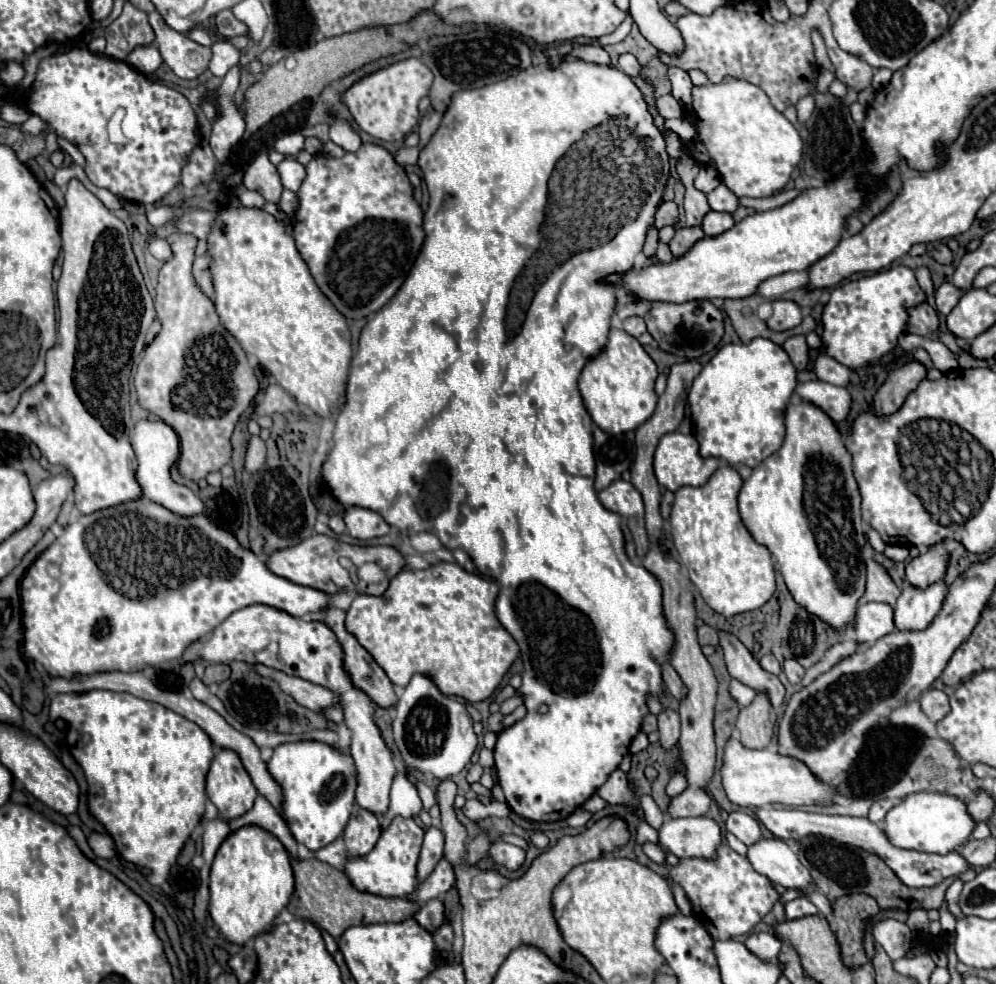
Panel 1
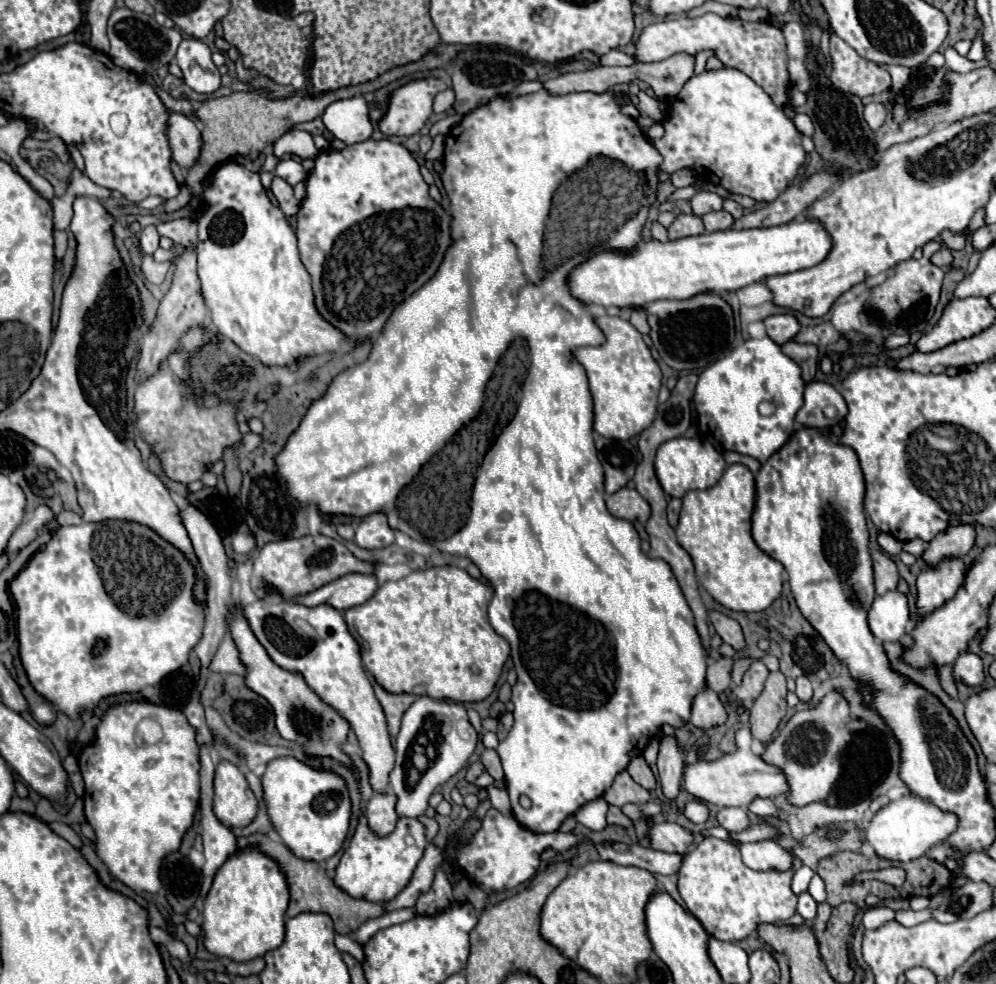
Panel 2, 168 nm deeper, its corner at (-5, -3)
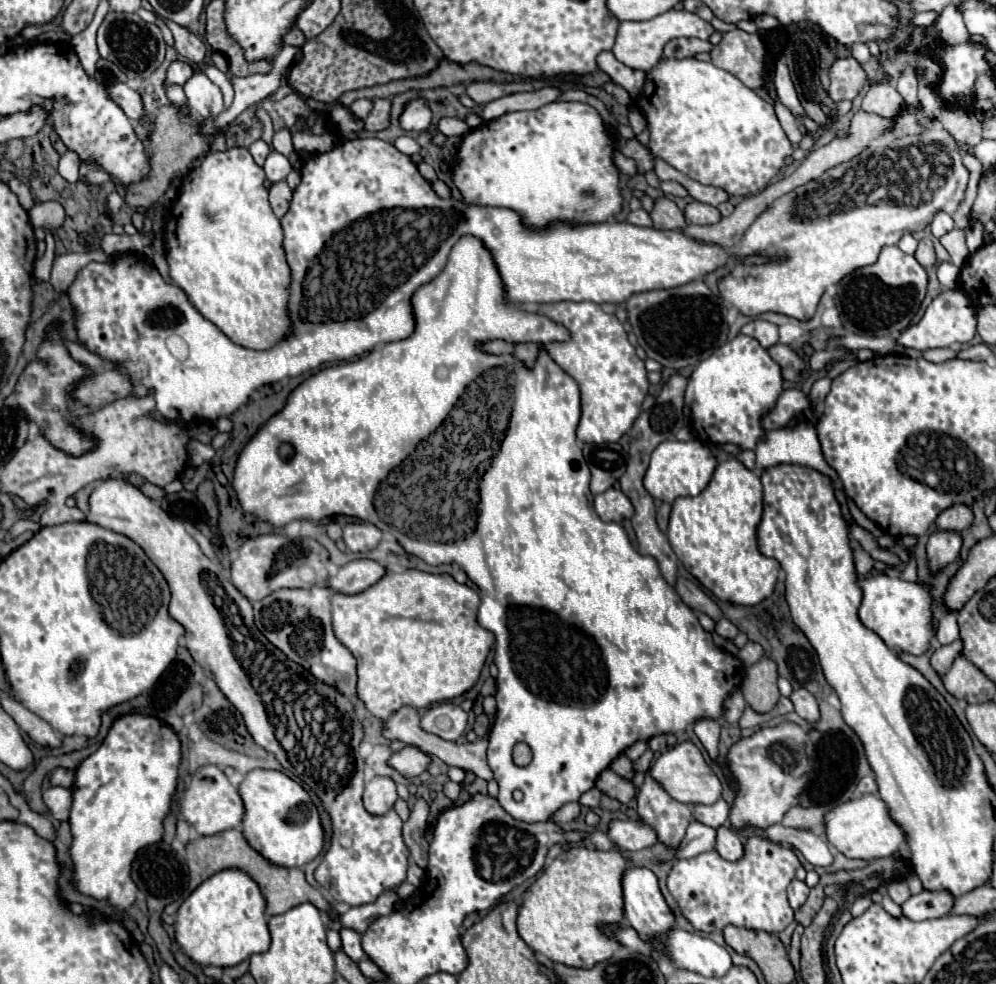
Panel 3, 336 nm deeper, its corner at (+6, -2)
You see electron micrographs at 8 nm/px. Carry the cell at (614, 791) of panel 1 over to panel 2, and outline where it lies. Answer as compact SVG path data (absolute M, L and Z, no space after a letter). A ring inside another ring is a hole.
M706 837L700 845L696 845L694 849L690 849L684 857L684 863L678 871L678 891L680 897L684 899L688 911L702 923L702 927L716 939L722 941L740 941L744 937L748 937L750 933L756 931L756 927L760 923L782 923L786 919L790 919L796 913L796 895L790 889L792 883L792 875L796 873L796 869L800 869L802 861L792 855L792 867L788 871L754 871L748 869L742 859L740 859L740 851L734 843L730 841L722 841L716 837Z

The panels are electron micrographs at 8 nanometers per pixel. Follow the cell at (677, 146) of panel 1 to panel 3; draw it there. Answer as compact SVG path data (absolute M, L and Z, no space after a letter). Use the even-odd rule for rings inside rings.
M663 58L647 72L637 106L649 122L651 138L649 144L641 144L637 138L627 140L621 154L635 160L639 174L653 170L655 160L661 158L705 186L717 186L729 196L745 198L767 188L783 168L785 158L793 154L793 146L779 126L773 104L711 62Z

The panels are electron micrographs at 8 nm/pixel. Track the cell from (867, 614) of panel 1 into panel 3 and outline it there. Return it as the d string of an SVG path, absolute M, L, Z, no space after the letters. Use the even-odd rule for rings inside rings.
M887 574L867 576L859 582L863 590L863 602L859 608L859 620L865 628L873 630L889 648L897 648L909 654L923 654L933 638L931 632L931 600L929 594L915 582L905 582Z

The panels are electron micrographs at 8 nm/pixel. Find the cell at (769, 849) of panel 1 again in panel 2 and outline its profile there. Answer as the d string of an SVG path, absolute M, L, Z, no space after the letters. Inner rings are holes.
M768 841L744 843L744 845L738 845L738 849L742 853L742 861L750 869L786 871L792 865L792 855L786 849L782 849L778 843L768 843Z

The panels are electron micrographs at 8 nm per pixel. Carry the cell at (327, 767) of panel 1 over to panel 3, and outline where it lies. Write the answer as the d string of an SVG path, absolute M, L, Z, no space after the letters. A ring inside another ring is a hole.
M255 768L241 782L239 794L245 804L245 840L267 860L287 868L301 868L321 854L325 832L317 808L301 784L291 780L281 770Z

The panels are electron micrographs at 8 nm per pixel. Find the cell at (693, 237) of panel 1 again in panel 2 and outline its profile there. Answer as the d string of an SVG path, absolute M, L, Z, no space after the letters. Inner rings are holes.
M678 215L674 223L668 227L670 239L680 239L680 237L690 237L690 235L700 235L704 233L702 219L696 215Z

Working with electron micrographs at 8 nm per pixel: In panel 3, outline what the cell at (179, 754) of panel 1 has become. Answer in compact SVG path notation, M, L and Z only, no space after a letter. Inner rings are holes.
M147 714L119 716L97 752L75 770L71 806L71 858L79 892L127 910L137 896L129 870L141 846L161 842L163 820L171 812L181 764L177 732L163 720Z

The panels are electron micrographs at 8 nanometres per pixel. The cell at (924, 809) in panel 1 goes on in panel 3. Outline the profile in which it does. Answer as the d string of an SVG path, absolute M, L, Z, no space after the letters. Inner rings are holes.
M865 794L859 800L849 800L837 808L833 808L825 816L827 826L827 840L843 852L847 858L861 858L861 860L875 860L875 858L889 858L895 856L901 842L905 842L905 830L889 818L889 810L885 802L881 802L875 794Z

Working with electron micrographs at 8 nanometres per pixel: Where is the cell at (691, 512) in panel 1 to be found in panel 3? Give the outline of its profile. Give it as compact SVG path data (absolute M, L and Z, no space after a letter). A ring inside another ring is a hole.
M731 458L717 464L709 486L699 496L695 498L681 496L673 502L669 530L667 530L667 538L673 546L673 552L683 562L685 570L691 576L695 576L721 602L731 602L739 606L755 606L767 596L771 596L775 588L779 562L763 556L757 548L757 538L755 538L755 528L761 520L761 510L763 510L761 498L763 498L761 480L751 470L747 470L739 460Z

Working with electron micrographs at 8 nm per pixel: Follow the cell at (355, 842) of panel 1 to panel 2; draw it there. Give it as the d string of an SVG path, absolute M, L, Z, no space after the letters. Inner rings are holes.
M376 793L366 803L366 817L372 831L378 835L388 835L394 831L398 813L396 813L396 795L394 793Z

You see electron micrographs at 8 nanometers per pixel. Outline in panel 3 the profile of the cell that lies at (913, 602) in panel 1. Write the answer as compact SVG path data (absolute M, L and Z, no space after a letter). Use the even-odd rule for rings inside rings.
M931 532L927 542L927 566L929 572L935 576L951 562L957 560L961 550L961 536L957 532Z

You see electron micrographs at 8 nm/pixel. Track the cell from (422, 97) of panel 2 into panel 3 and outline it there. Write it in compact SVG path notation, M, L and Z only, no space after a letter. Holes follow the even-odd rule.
M425 98L409 100L399 116L399 126L407 132L423 132L431 124L431 110Z

